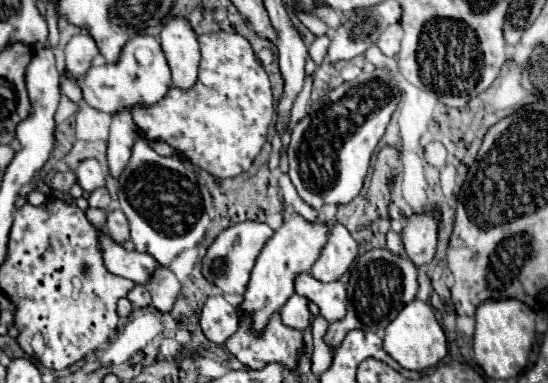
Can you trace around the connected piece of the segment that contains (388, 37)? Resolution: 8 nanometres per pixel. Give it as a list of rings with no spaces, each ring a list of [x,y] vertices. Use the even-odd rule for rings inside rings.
[[[391,24],[377,40],[377,46],[379,50],[385,54],[385,56],[397,56],[399,54],[399,46],[401,46],[401,38],[403,38],[403,28],[401,24]]]

